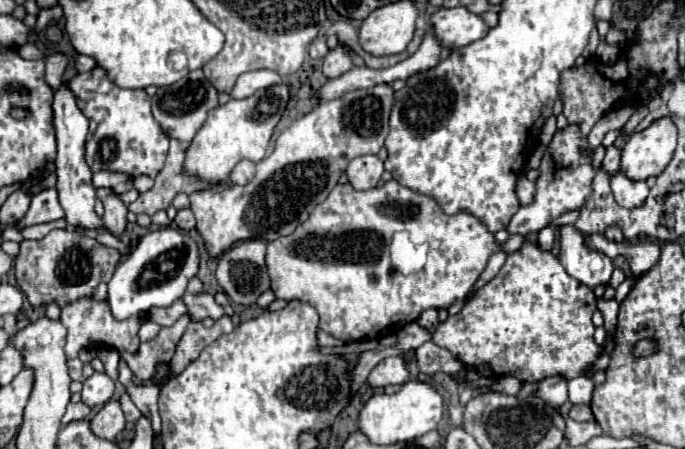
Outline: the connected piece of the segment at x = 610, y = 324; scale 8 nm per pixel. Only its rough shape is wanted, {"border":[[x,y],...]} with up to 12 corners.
{"border":[[598,300],[598,310],[604,316],[608,336],[616,332],[618,302]]}

